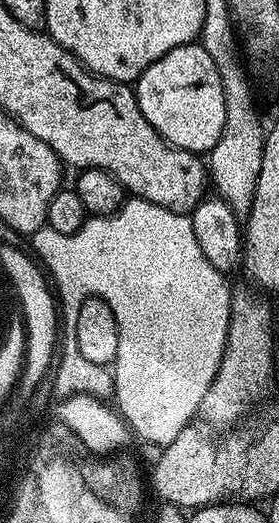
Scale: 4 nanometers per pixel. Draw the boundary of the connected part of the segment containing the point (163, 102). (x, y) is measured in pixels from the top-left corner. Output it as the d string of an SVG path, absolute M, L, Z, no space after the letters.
M199 42L170 49L170 53L151 63L136 80L134 90L142 117L172 146L208 153L222 137L226 124L222 79L213 58Z

